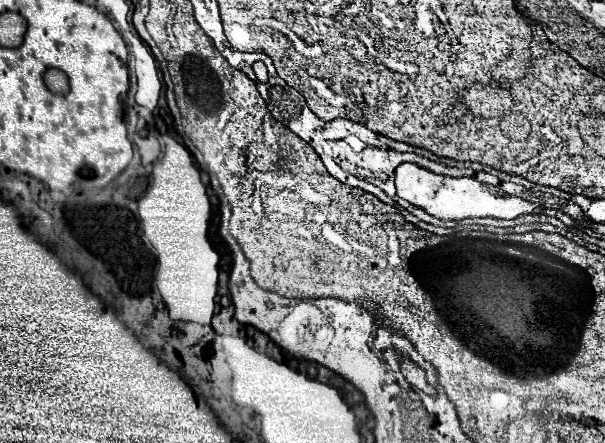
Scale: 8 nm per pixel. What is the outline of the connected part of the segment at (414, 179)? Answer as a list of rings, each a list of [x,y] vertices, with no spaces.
[[[400,164],[396,168],[396,194],[410,202],[412,206],[418,206],[426,210],[428,214],[440,218],[440,220],[464,220],[464,218],[482,218],[482,216],[492,216],[492,218],[504,218],[504,220],[514,220],[522,214],[544,214],[544,216],[556,216],[564,226],[578,228],[578,222],[574,222],[570,216],[562,214],[560,210],[552,208],[536,208],[536,204],[516,198],[516,196],[506,196],[502,190],[482,184],[474,178],[448,178],[448,176],[438,176],[418,164]]]

